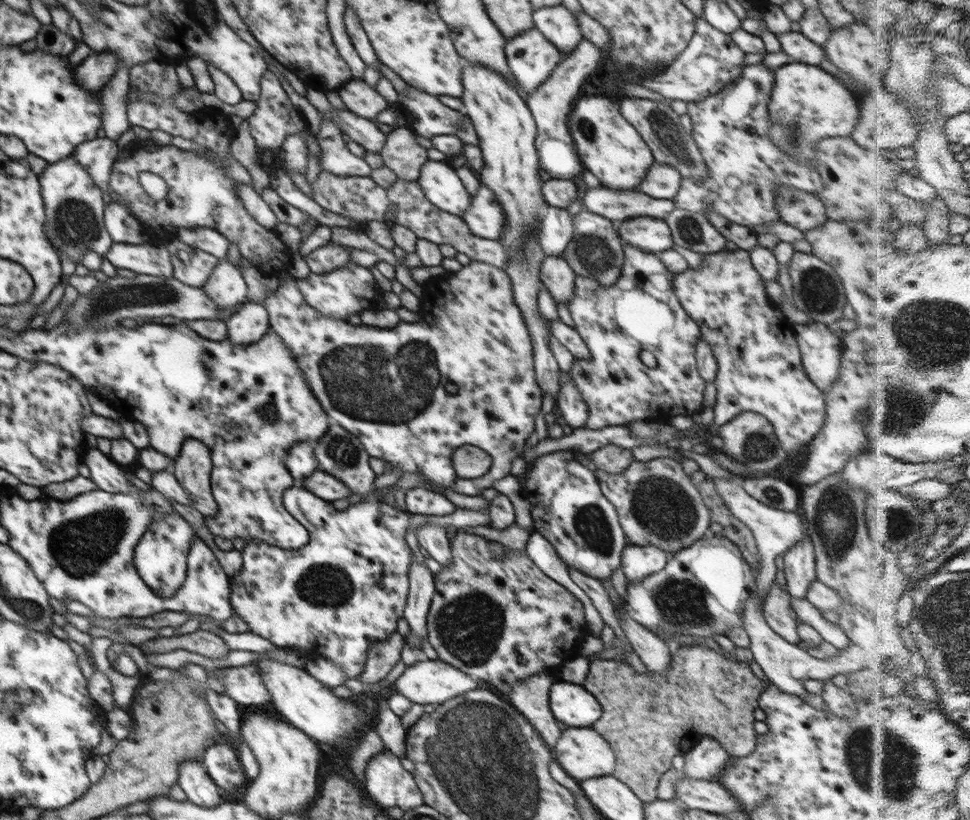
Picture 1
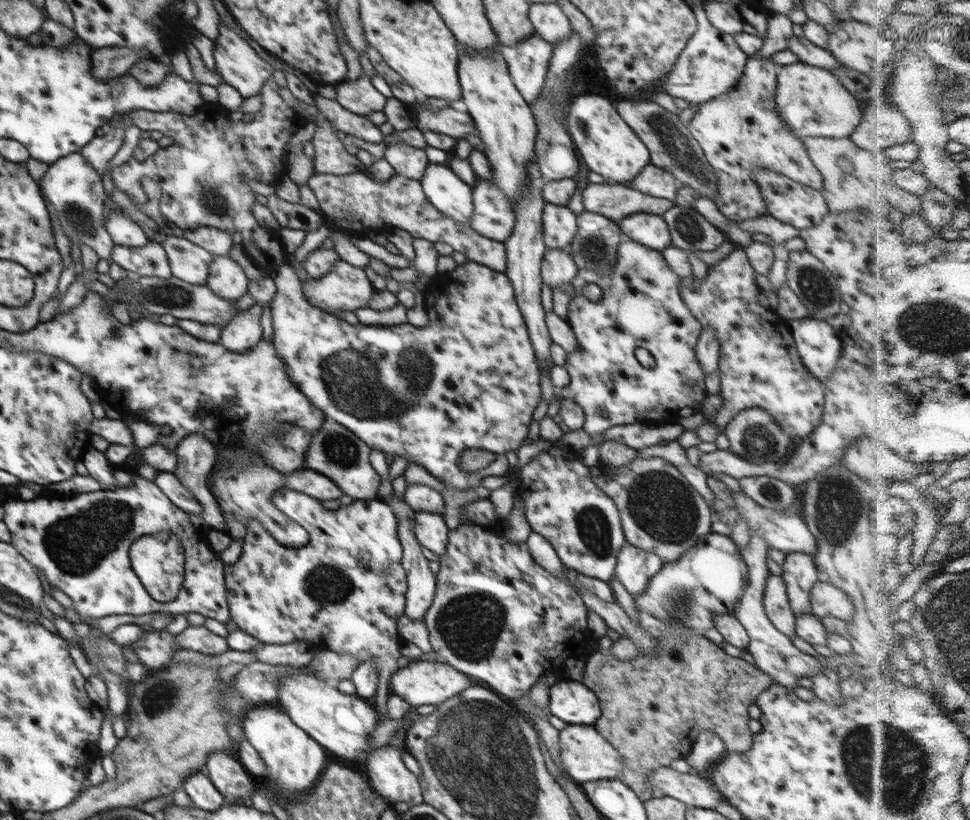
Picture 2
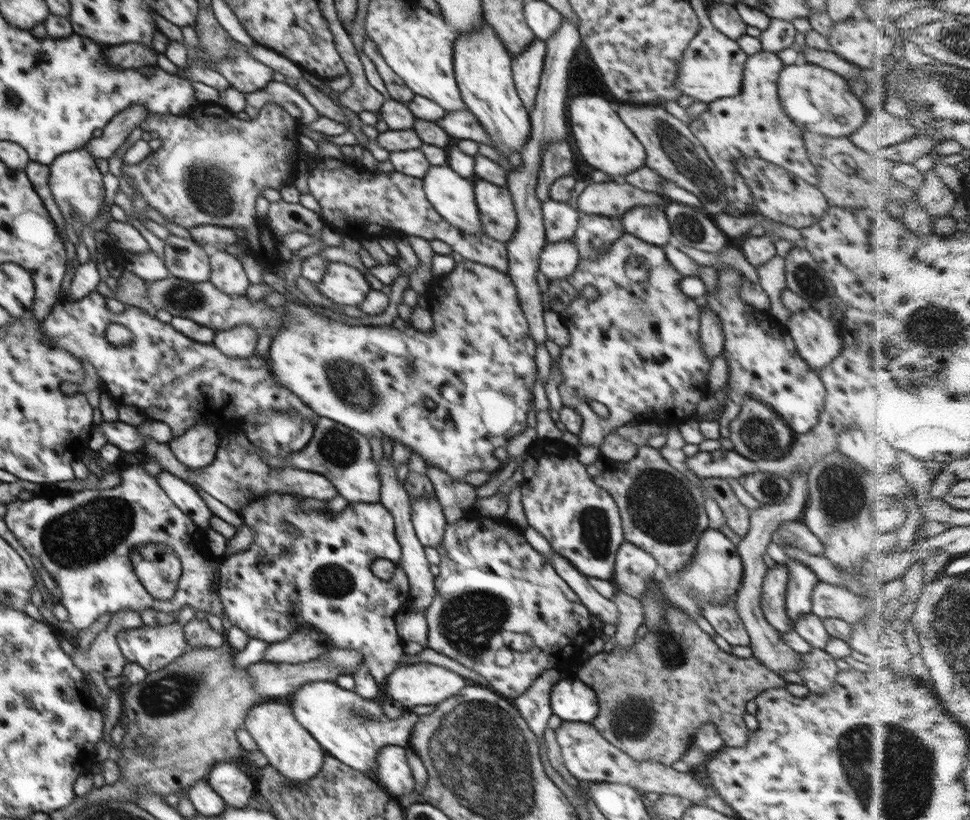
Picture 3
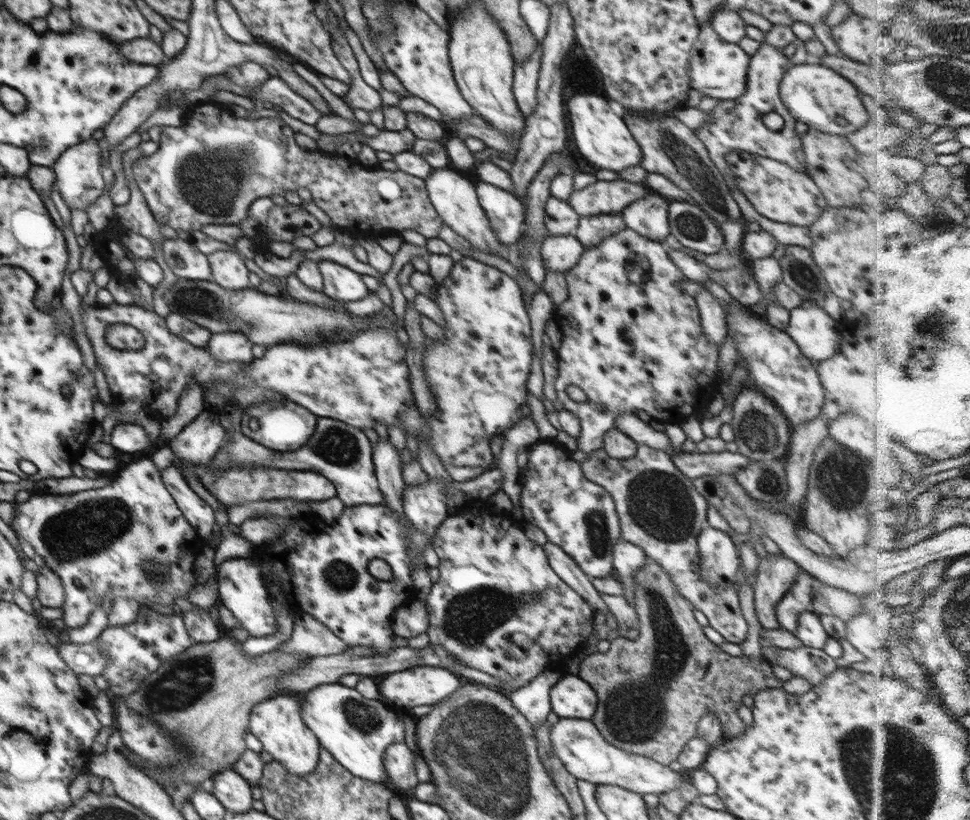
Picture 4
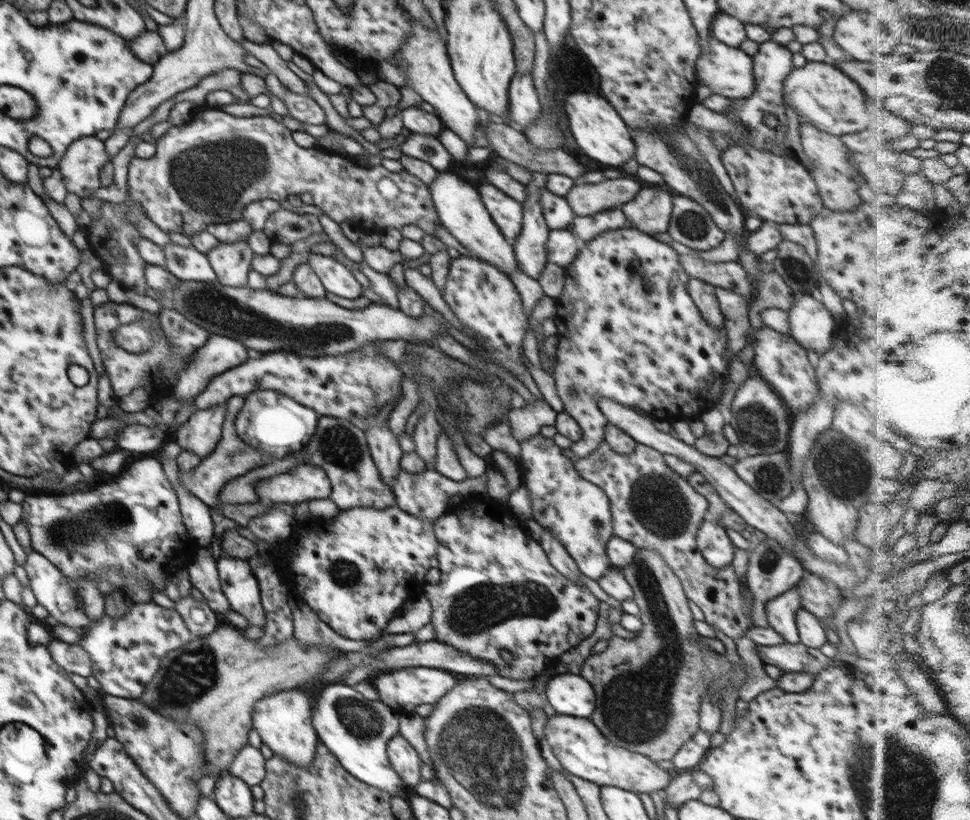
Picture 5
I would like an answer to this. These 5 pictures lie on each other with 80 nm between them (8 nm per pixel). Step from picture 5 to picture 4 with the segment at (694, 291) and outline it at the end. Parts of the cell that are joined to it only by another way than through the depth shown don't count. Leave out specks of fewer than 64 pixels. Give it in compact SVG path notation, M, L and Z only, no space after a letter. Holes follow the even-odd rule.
M703 283L702 287L700 293L694 298L699 308L704 335L708 337L710 342L721 346L728 332L725 310L720 301L703 286Z

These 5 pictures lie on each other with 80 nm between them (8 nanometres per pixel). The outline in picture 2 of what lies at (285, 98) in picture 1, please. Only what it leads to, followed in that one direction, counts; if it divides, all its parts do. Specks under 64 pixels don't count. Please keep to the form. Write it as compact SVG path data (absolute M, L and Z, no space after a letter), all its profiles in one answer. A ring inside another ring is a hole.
M273 78L264 84L260 93L262 109L254 114L252 122L233 122L230 119L231 112L218 103L205 104L193 116L184 116L176 114L176 112L152 112L152 110L144 109L130 111L132 123L140 130L159 130L164 136L176 140L176 143L165 148L160 147L143 161L132 156L125 163L112 167L114 187L128 195L134 202L146 204L150 193L147 190L147 182L144 181L144 177L149 176L162 188L163 195L159 202L159 209L160 214L166 220L184 230L188 228L192 230L199 226L211 226L230 234L238 232L242 236L241 246L253 264L256 264L263 272L273 274L286 263L286 251L280 242L270 237L265 227L257 224L251 207L256 200L256 194L244 182L243 177L274 186L287 172L283 161L286 145L290 137L304 126L304 121L286 102L282 102L282 95L279 95L278 88L279 86Z

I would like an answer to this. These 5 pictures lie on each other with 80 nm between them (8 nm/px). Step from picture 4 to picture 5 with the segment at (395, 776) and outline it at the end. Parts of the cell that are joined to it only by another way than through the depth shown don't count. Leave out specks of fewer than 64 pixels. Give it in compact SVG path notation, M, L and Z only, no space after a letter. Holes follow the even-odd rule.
M400 733L388 743L387 755L392 768L408 787L415 787L422 780L420 764L423 760Z

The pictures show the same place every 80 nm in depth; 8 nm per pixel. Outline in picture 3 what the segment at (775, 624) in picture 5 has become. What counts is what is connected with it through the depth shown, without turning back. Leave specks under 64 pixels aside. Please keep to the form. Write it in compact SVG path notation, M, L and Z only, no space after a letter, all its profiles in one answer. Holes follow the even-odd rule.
M787 558L785 566L788 568L786 612L790 620L795 622L800 616L811 612L811 597L820 580L798 560Z

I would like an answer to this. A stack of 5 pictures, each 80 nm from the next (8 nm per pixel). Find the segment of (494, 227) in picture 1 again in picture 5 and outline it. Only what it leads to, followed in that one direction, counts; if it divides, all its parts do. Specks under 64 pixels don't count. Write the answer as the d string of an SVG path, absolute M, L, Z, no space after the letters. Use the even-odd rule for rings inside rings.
M490 184L478 185L479 196L504 238L514 242L523 225L523 205Z

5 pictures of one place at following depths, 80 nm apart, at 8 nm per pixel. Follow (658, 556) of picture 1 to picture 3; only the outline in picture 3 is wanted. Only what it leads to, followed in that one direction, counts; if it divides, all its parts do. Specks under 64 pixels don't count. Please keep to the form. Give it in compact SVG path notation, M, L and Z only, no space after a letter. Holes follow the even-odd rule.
M626 541L616 552L612 581L624 594L640 600L658 566L648 552Z

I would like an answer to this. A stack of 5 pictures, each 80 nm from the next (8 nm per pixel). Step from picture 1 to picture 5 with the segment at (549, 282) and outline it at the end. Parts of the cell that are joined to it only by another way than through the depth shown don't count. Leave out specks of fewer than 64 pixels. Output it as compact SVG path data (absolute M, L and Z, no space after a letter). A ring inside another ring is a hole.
M572 229L549 230L545 244L547 262L553 262L564 269L572 264L579 253Z

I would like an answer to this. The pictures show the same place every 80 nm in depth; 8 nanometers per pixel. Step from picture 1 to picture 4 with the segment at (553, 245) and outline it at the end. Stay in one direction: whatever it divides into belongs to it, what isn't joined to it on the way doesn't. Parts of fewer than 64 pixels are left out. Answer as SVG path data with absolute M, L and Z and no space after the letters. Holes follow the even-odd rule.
M550 196L545 204L544 215L547 236L574 234L579 223L579 217L570 203Z

